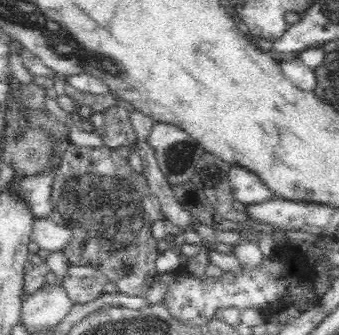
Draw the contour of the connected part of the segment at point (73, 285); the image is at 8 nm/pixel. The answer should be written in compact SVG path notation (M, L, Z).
M71 264L62 279L62 285L75 304L85 304L107 293L110 279L98 268L85 264Z

